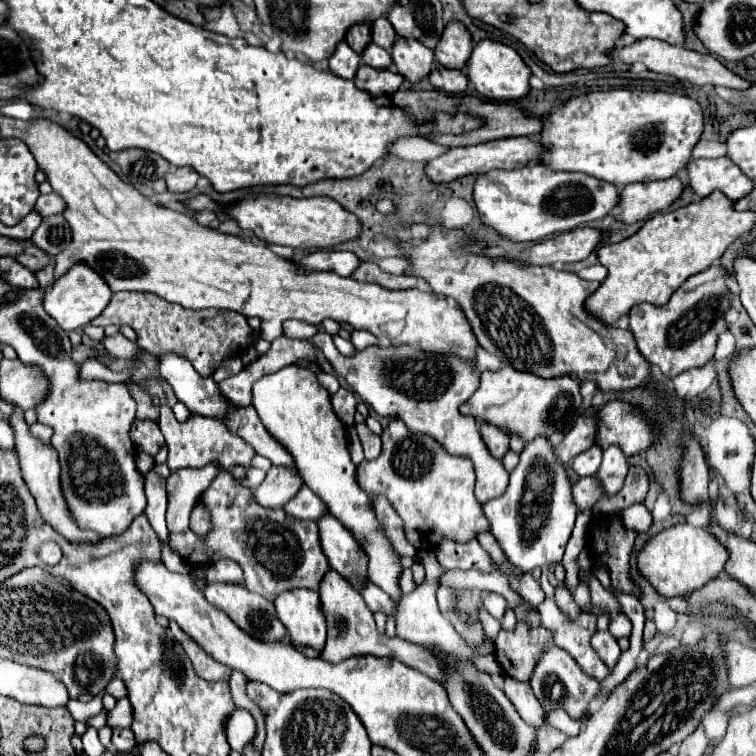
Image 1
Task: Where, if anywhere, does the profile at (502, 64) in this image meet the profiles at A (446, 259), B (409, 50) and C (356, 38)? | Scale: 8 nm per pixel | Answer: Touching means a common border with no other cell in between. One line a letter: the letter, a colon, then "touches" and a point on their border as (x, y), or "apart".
A: apart
B: apart
C: apart

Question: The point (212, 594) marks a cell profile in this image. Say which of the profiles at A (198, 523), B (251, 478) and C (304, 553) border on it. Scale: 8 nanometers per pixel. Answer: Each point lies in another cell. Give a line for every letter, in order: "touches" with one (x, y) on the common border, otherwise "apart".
A: apart
B: apart
C: touches (257, 594)

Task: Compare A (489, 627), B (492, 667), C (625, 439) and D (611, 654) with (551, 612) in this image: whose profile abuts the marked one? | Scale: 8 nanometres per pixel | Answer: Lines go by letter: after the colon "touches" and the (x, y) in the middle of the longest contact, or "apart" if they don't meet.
A: apart
B: apart
C: apart
D: touches (598, 653)

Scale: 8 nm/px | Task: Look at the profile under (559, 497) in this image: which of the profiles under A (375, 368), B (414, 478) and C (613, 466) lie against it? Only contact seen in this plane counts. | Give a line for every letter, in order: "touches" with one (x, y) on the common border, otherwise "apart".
A: touches (501, 494)
B: touches (486, 517)
C: apart

